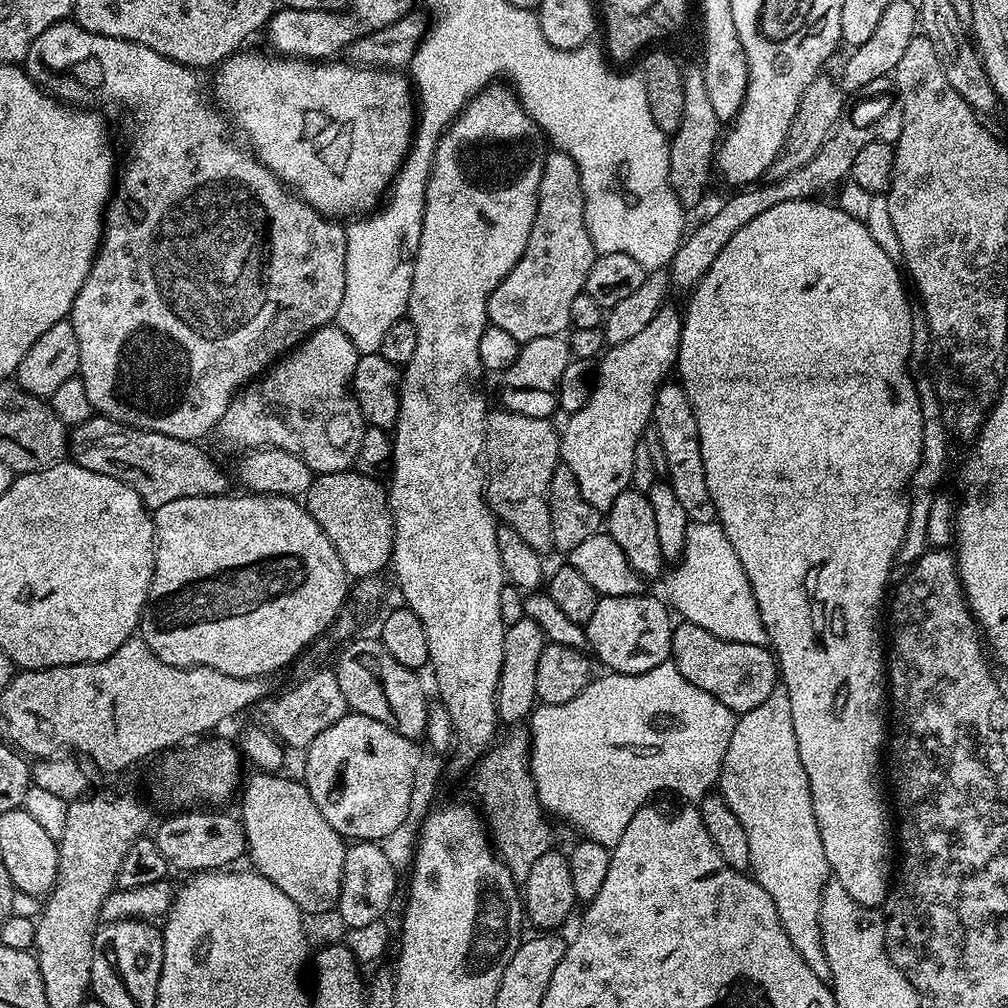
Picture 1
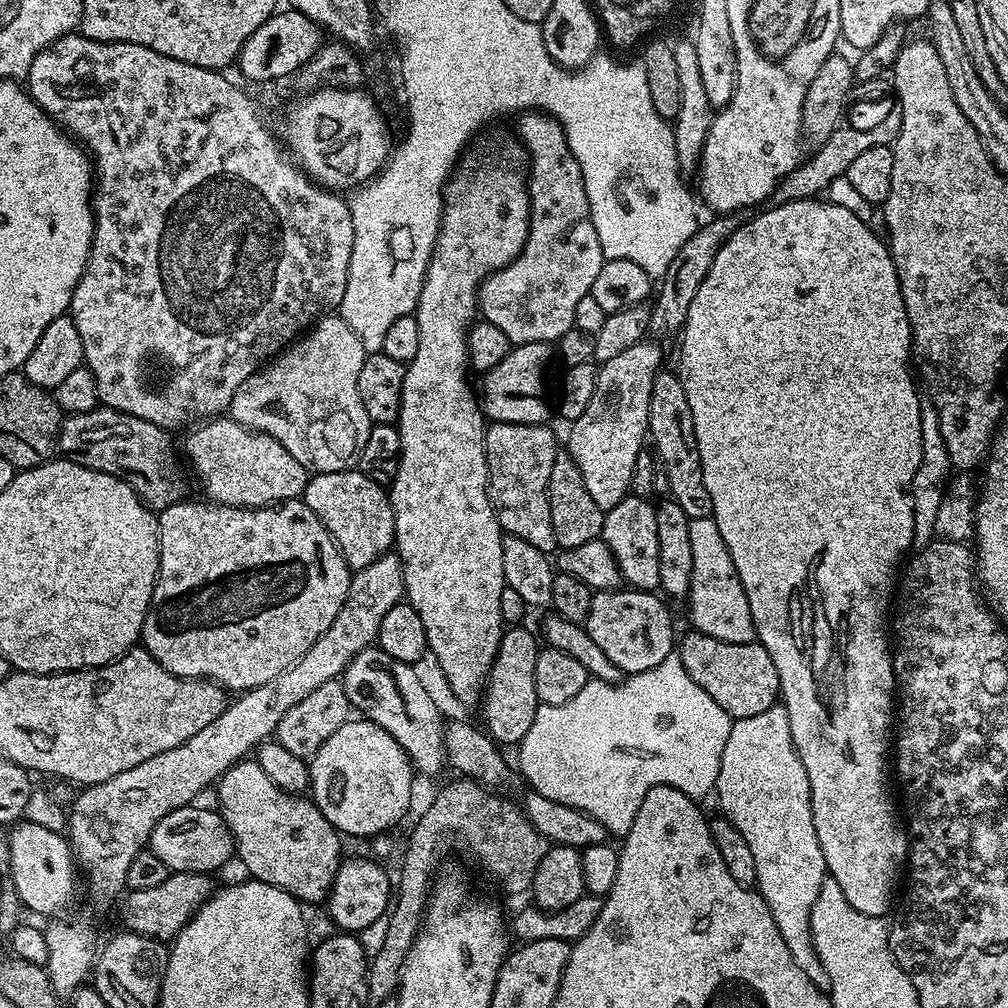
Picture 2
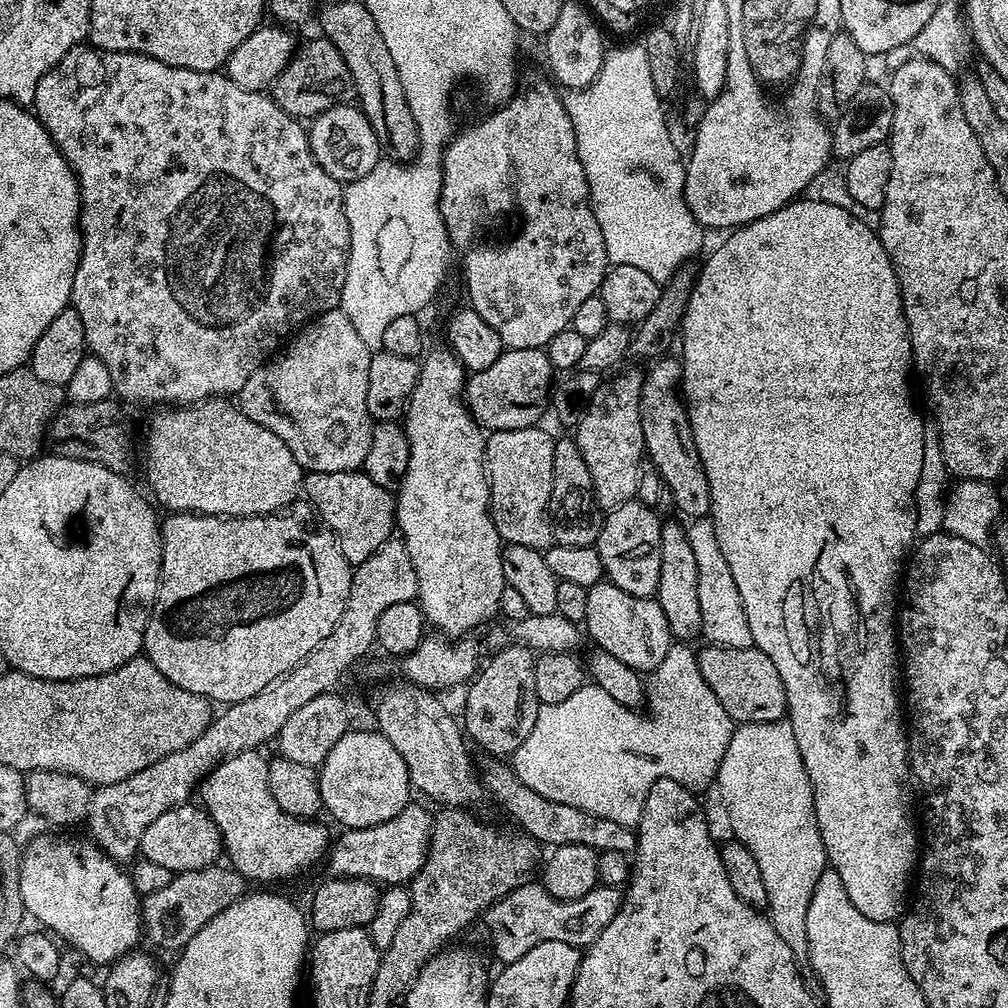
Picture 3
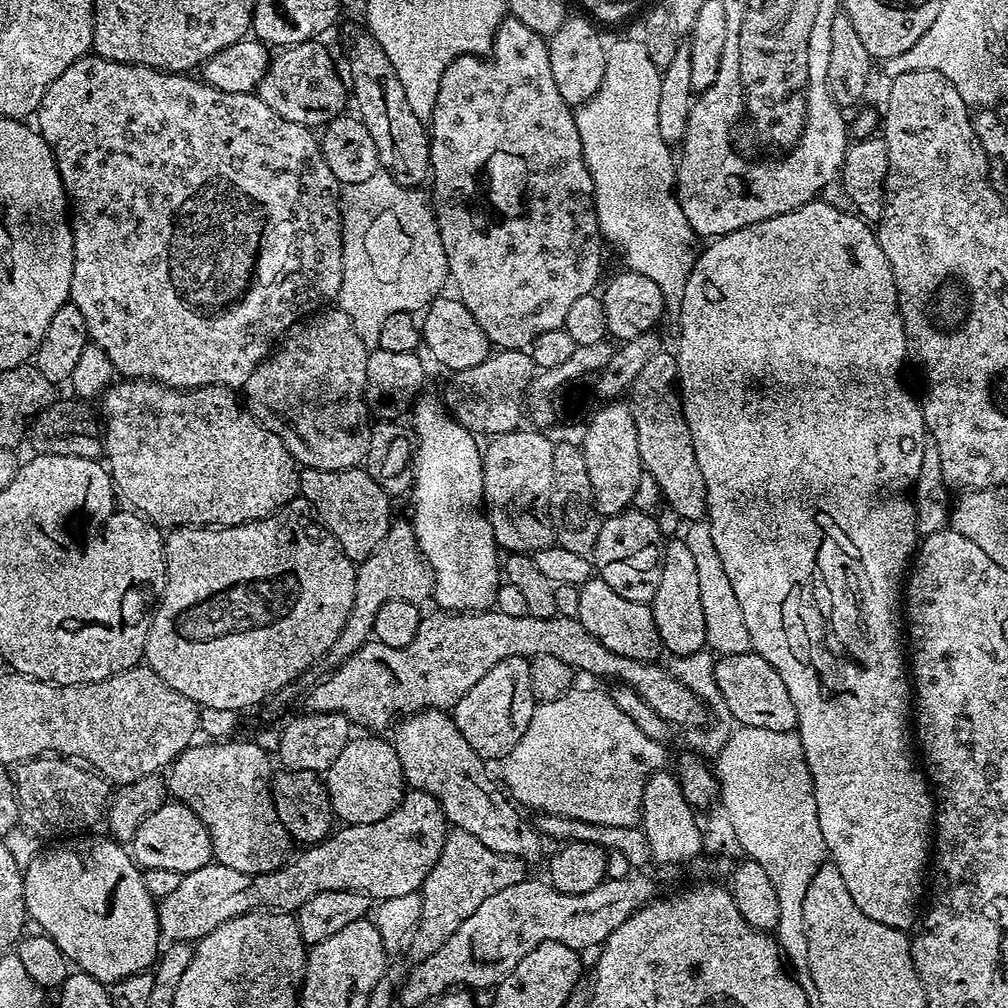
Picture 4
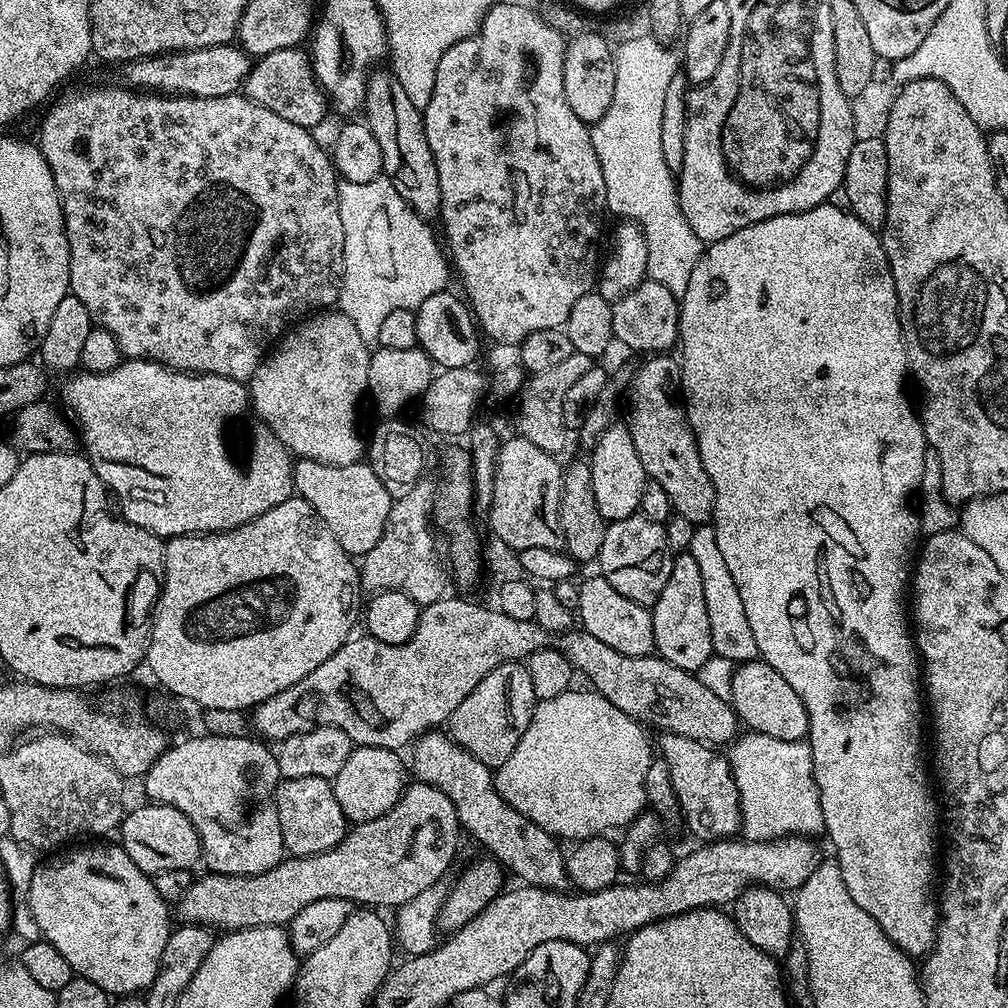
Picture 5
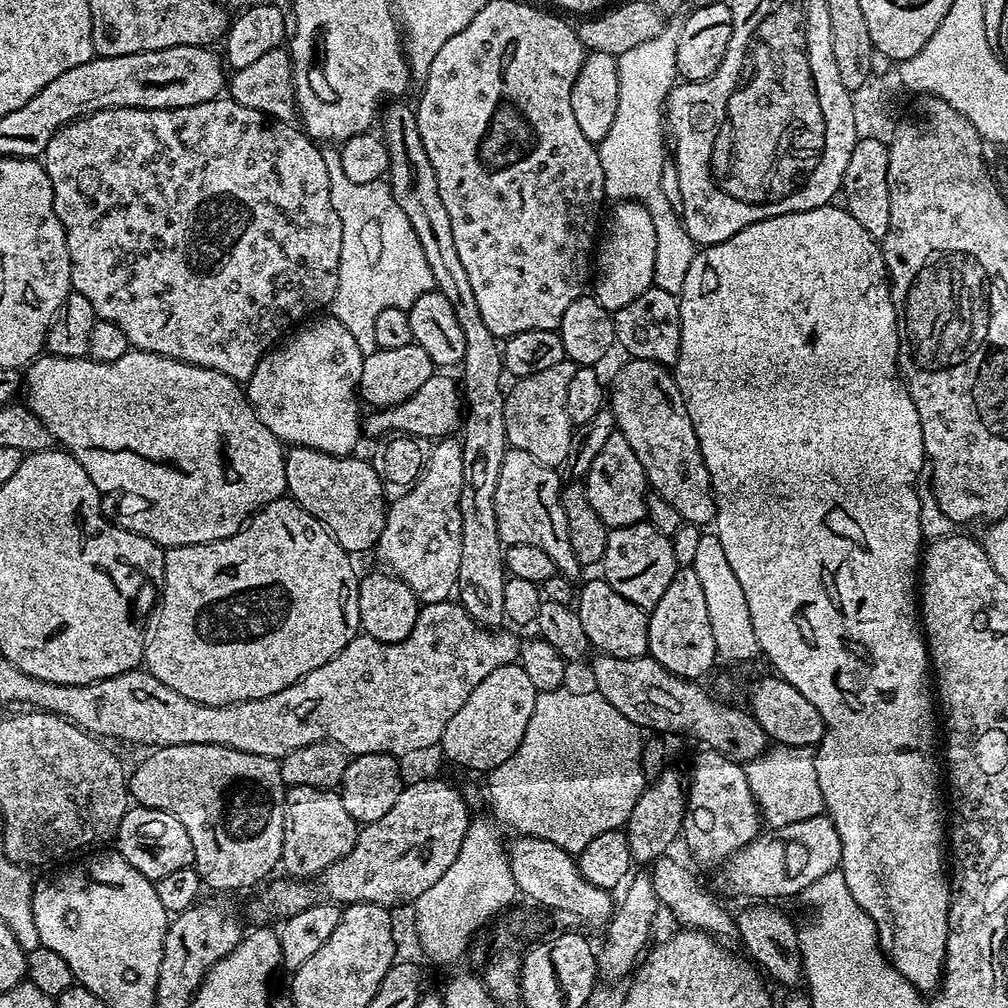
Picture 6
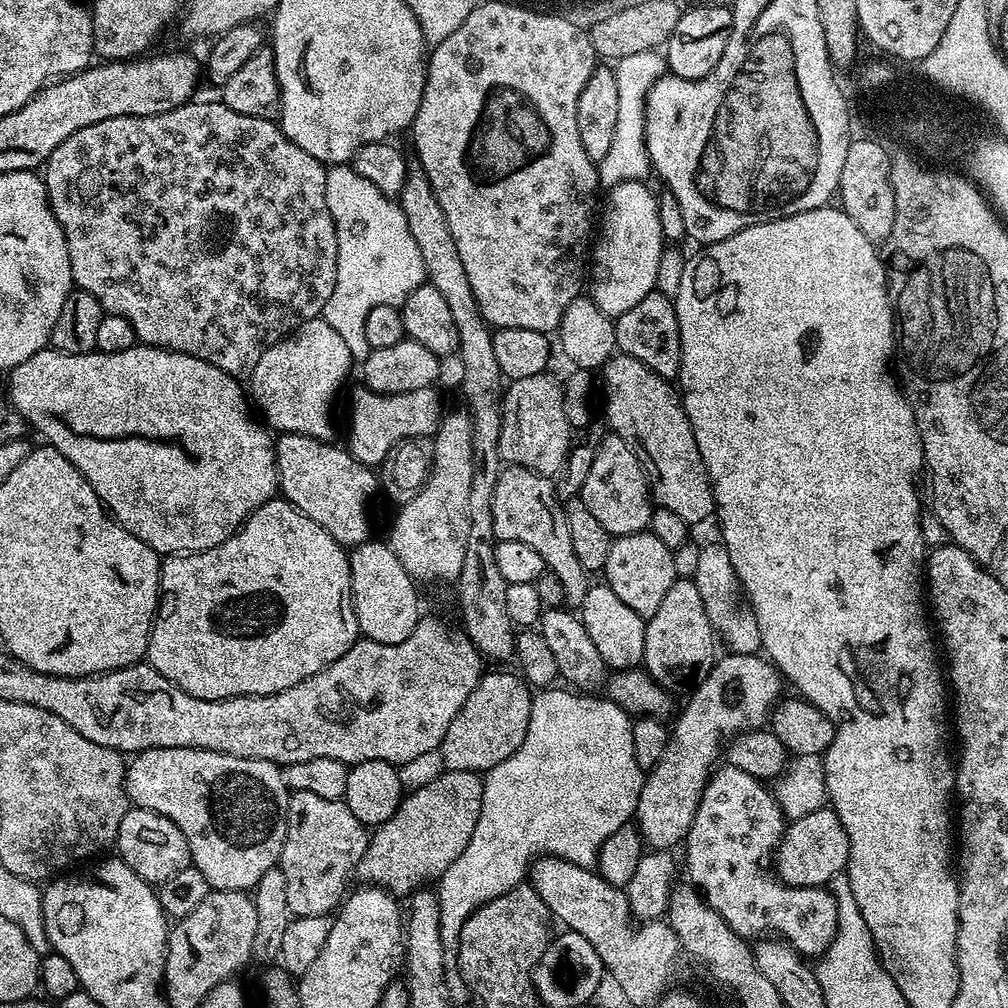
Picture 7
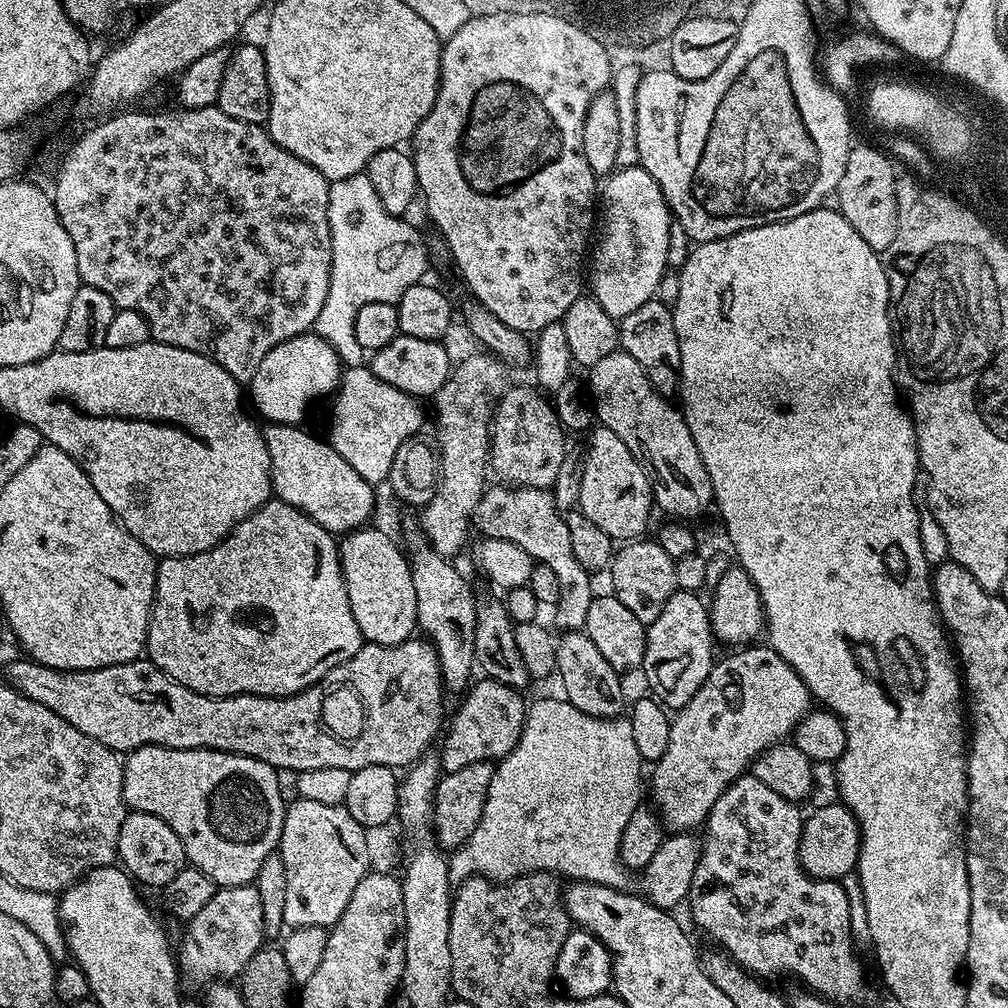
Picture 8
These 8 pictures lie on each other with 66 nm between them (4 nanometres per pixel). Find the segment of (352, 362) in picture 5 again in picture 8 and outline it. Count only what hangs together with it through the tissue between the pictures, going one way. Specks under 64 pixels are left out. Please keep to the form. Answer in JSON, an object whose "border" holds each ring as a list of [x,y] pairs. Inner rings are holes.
{"border":[[[315,331],[303,332],[300,336],[290,338],[286,342],[278,342],[258,370],[254,370],[254,378],[250,381],[252,400],[256,408],[265,416],[265,421],[274,424],[299,425],[300,420],[308,412],[308,407],[323,396],[331,397],[340,383],[342,365],[334,346],[326,342]]]}

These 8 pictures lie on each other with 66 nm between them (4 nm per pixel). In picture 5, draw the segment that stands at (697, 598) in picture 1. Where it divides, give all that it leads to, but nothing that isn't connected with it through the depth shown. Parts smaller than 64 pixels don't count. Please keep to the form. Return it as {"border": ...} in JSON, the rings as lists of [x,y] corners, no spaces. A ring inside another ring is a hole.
{"border":[[[711,523],[694,528],[687,551],[694,558],[694,562],[698,562],[698,571],[702,574],[702,591],[706,594],[706,618],[710,618],[710,642],[713,653],[732,661],[733,665],[757,659],[760,655],[758,642],[754,642],[754,633],[750,631],[750,622],[746,619],[746,610],[742,607],[738,586],[734,586],[734,577],[722,559],[716,530]]]}

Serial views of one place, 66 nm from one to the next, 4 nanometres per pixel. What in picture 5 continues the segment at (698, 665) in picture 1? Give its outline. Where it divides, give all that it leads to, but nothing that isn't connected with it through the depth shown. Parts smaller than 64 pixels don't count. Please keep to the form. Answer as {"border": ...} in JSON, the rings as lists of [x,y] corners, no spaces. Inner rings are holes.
{"border":[[[762,659],[748,660],[735,665],[732,673],[730,703],[736,712],[737,721],[745,729],[770,734],[770,738],[782,738],[782,742],[802,740],[808,734],[808,715],[802,698],[794,694],[794,686]]]}

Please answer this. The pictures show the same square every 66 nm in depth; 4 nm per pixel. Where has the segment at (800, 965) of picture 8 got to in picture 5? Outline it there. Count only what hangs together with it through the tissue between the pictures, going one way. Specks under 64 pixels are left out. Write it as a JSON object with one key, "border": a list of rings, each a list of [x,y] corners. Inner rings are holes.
{"border":[[[660,732],[654,744],[666,762],[676,791],[679,815],[684,815],[684,824],[697,836],[697,841],[711,842],[732,838],[741,831],[740,799],[727,755],[720,756],[715,747],[694,738],[682,738],[682,734]]]}

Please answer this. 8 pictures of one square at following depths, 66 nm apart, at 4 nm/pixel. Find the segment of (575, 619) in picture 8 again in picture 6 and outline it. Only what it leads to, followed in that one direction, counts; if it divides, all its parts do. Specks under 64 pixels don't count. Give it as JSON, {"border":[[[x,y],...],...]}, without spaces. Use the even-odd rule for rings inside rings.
{"border":[[[509,447],[502,458],[502,474],[498,474],[498,490],[494,490],[494,514],[498,514],[498,534],[505,545],[525,544],[538,546],[554,558],[557,573],[570,581],[582,572],[578,558],[574,558],[574,546],[568,541],[566,514],[562,510],[560,494],[562,476],[556,468],[538,462],[526,450]]]}

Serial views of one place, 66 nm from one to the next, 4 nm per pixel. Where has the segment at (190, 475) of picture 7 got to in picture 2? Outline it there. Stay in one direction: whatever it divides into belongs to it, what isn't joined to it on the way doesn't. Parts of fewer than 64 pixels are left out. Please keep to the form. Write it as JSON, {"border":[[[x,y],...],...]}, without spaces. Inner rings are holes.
{"border":[[[221,414],[187,429],[182,452],[188,455],[209,501],[235,508],[267,508],[286,500],[299,500],[310,479],[308,469],[274,438],[253,432]]]}

